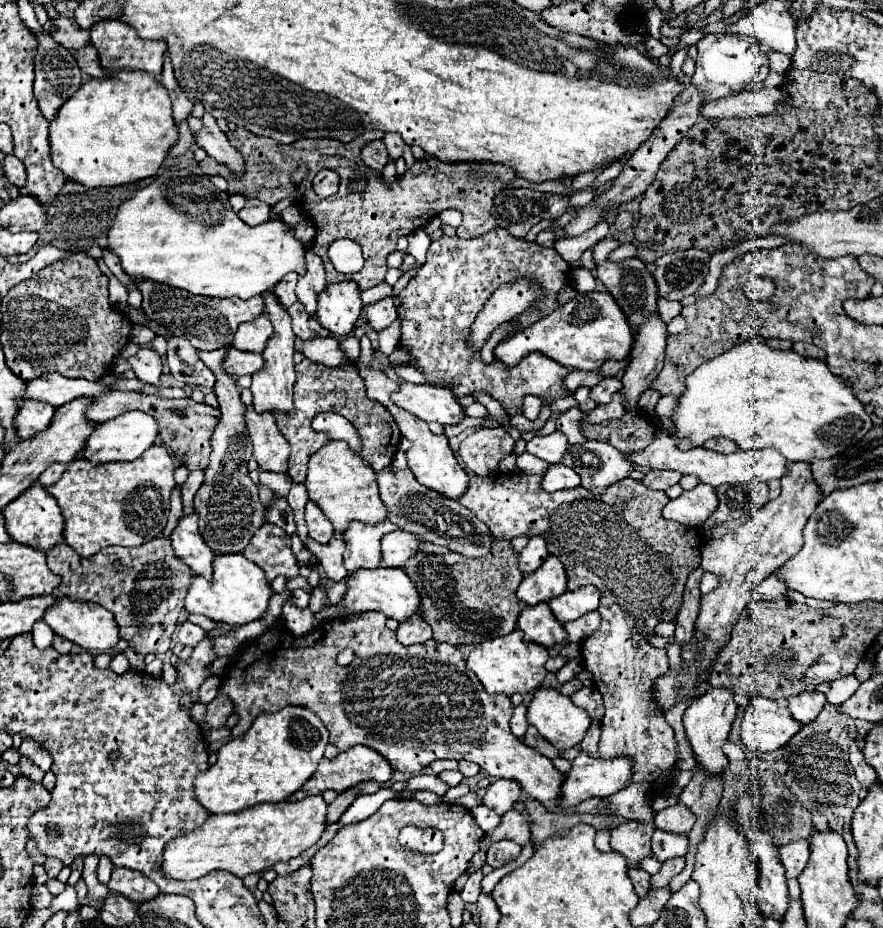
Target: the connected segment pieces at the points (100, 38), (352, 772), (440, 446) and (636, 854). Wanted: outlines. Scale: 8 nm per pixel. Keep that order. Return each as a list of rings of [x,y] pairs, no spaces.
[[[99,21],[95,27],[91,27],[91,45],[99,53],[99,61],[103,69],[141,69],[151,75],[159,75],[163,67],[163,55],[167,51],[163,41],[145,41],[137,35],[137,31],[119,21]]]
[[[353,747],[351,751],[345,751],[345,753],[339,753],[335,759],[323,759],[323,763],[319,763],[315,775],[291,797],[293,801],[301,801],[309,795],[321,795],[323,791],[327,789],[333,789],[337,793],[343,793],[363,781],[377,781],[377,783],[387,783],[389,779],[393,777],[393,769],[389,765],[389,761],[379,755],[375,749],[369,749],[369,747]]]
[[[409,417],[405,421],[405,429],[401,431],[401,435],[413,441],[413,447],[407,451],[407,465],[421,485],[425,485],[431,491],[441,493],[447,499],[461,499],[467,493],[469,475],[457,465],[457,459],[455,459],[445,435],[433,435],[429,431],[427,423],[423,423],[421,419],[415,419],[415,417]]]
[[[625,821],[611,831],[611,847],[621,853],[629,865],[637,865],[639,859],[651,857],[651,835],[653,823],[645,825],[639,821]]]

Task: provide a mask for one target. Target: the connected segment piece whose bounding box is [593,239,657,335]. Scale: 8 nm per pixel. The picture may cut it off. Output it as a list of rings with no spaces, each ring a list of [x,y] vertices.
[[[603,239],[593,247],[593,259],[597,265],[597,277],[601,279],[601,283],[607,287],[607,291],[613,295],[613,299],[619,303],[621,311],[625,313],[629,327],[633,331],[633,335],[639,333],[639,327],[657,311],[657,285],[651,277],[651,273],[647,271],[645,263],[639,259],[625,259],[619,263],[611,263],[607,261],[609,253],[615,251],[619,247],[619,243],[615,239]]]

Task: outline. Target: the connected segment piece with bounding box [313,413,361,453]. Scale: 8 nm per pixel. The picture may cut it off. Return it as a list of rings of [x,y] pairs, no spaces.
[[[319,413],[315,419],[313,419],[313,429],[315,431],[325,431],[331,439],[343,439],[351,445],[353,451],[359,453],[359,435],[355,431],[355,427],[341,415],[337,413]]]

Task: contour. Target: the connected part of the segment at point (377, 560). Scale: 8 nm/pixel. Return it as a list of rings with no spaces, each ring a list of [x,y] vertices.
[[[391,521],[379,523],[379,527],[365,527],[363,523],[351,523],[345,531],[345,569],[353,575],[359,569],[377,569],[381,565],[381,537],[397,531],[399,527]]]

